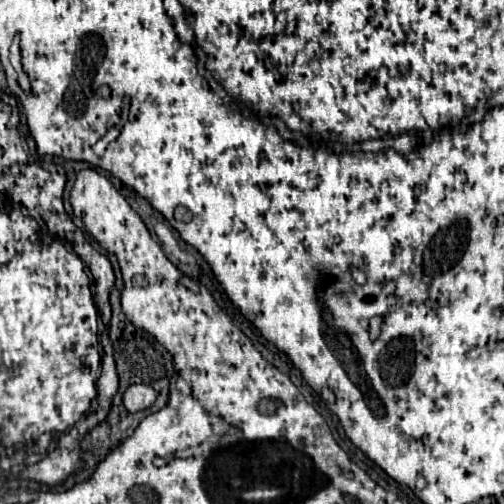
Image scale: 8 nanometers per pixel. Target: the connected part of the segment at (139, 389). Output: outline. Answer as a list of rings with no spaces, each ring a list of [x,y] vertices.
[[[131,384],[123,392],[123,406],[127,408],[127,412],[139,412],[143,408],[149,408],[153,402],[155,402],[155,390],[151,390],[151,386]]]

